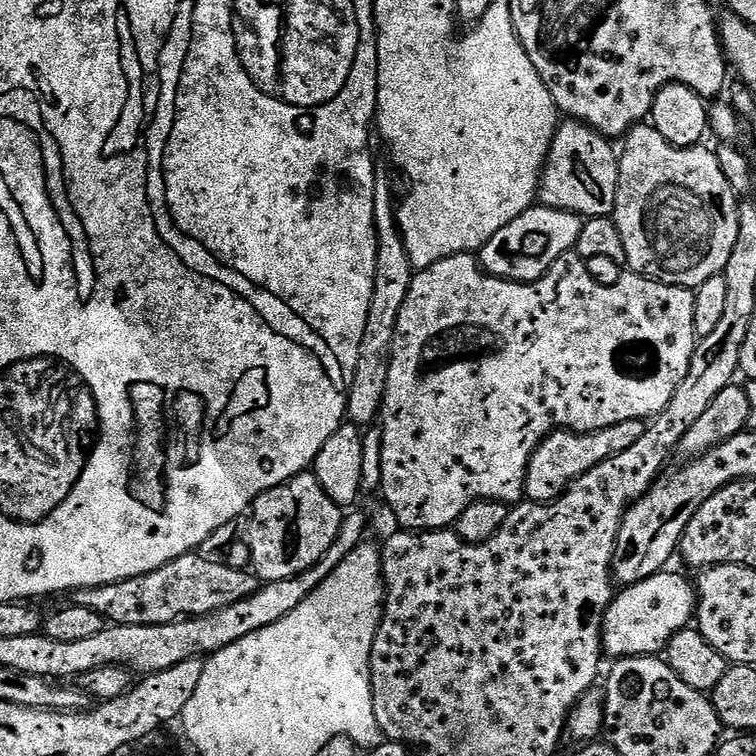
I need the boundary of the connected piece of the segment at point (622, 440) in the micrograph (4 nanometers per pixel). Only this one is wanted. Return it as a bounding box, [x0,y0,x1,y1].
[524,420,648,504]

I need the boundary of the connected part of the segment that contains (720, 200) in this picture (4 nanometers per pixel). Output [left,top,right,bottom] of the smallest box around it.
[614,122,742,290]

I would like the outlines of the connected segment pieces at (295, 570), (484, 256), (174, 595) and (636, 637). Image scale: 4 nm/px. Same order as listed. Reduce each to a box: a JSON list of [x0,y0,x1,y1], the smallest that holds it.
[[246,470,342,582],[478,206,584,284],[70,554,257,626],[604,571,698,658]]

